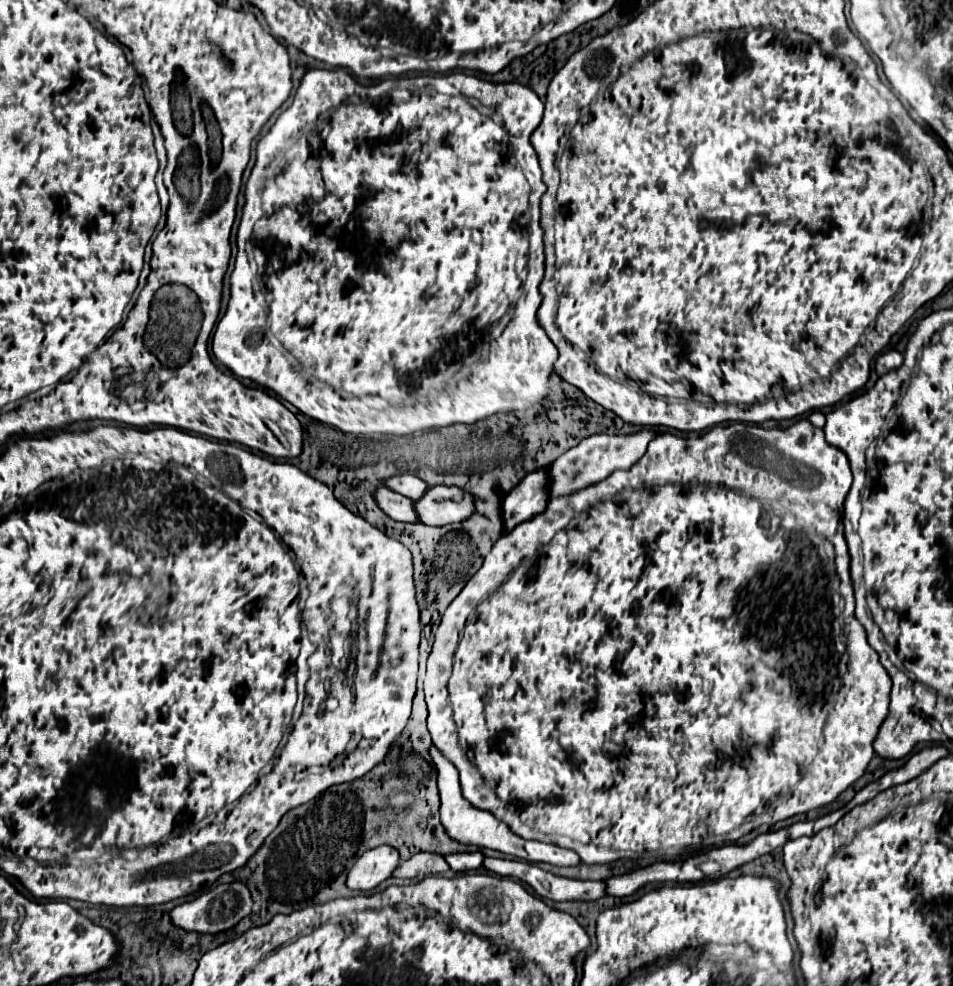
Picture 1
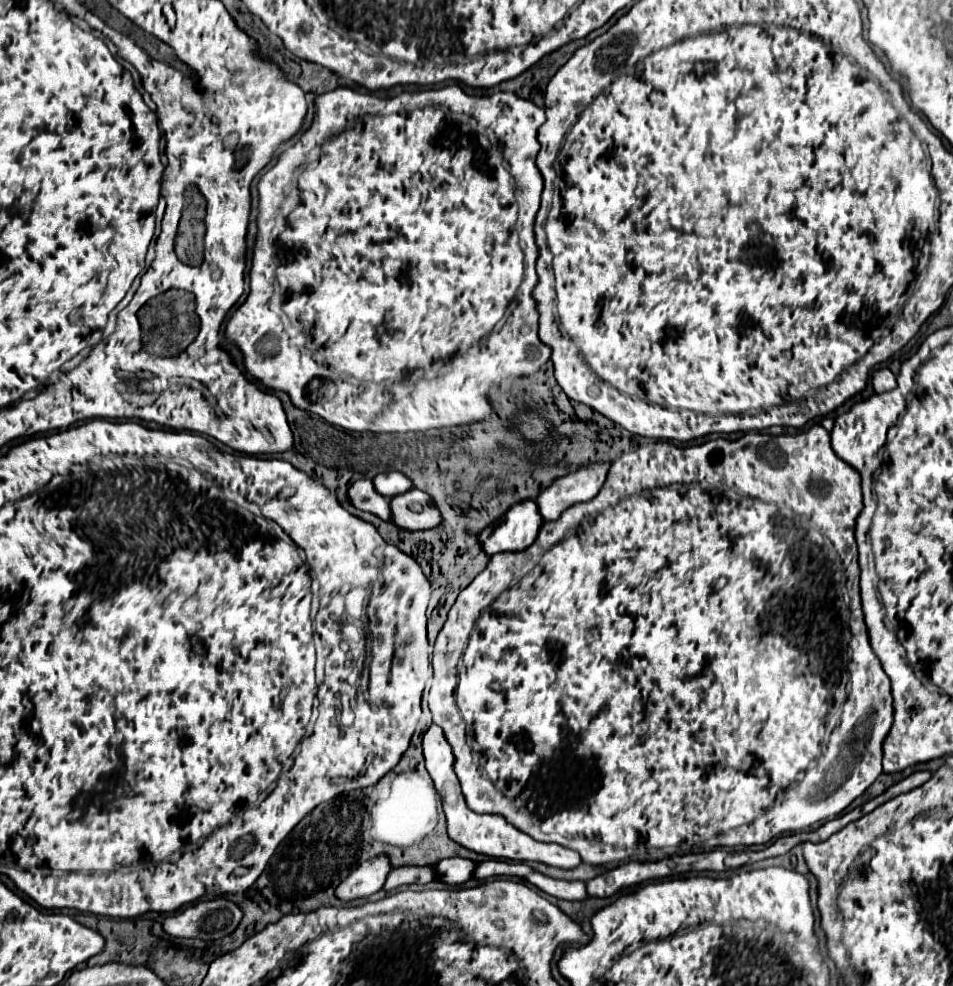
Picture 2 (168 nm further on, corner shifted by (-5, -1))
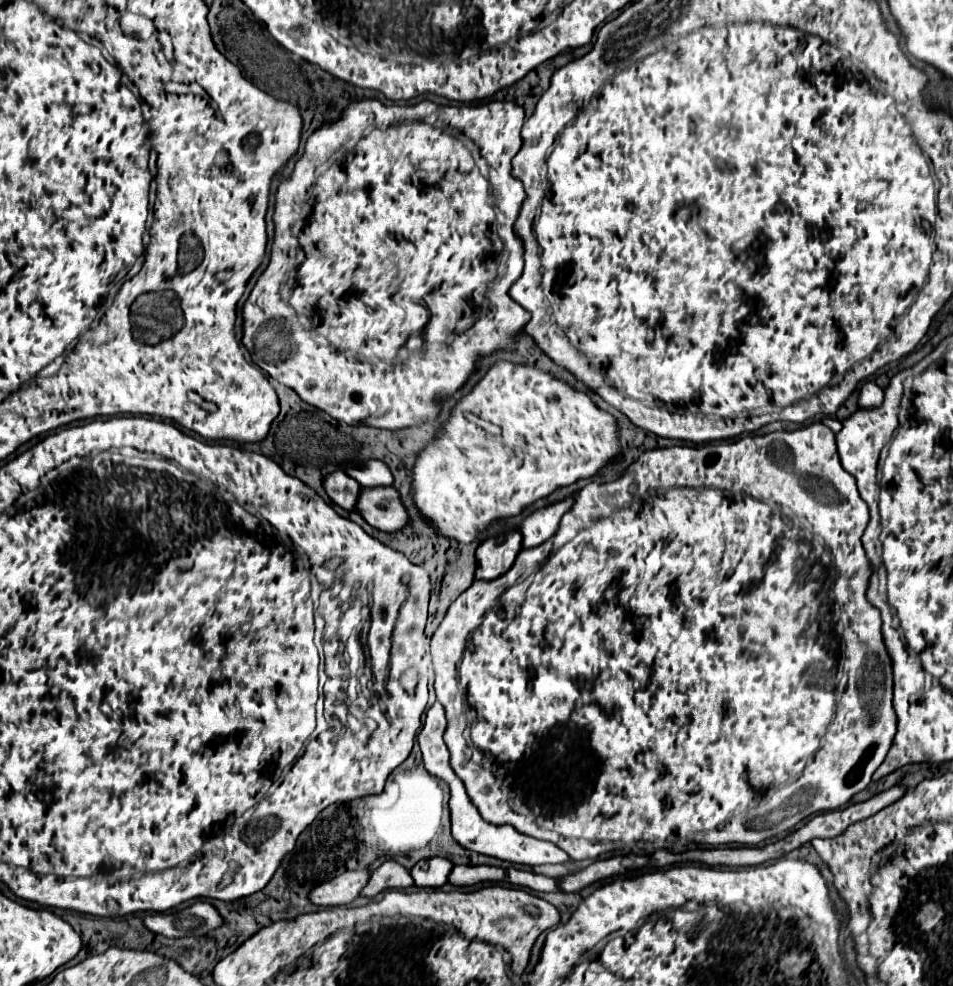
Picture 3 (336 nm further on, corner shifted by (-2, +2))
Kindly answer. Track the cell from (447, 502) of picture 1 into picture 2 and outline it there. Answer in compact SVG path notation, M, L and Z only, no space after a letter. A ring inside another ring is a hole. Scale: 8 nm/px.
M412 489L406 495L392 499L394 507L394 523L402 529L418 531L418 529L434 529L442 523L442 513L432 501L430 495L426 495L420 489Z

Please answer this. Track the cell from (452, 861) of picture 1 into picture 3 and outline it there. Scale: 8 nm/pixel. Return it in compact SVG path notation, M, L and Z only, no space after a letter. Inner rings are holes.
M429 858L421 860L411 868L413 884L419 888L439 888L447 882L447 872L451 872L453 864L447 858Z

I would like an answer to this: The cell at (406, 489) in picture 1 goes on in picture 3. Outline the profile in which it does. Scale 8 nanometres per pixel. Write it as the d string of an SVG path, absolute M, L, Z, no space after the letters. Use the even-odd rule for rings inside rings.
M367 460L359 468L349 466L349 468L345 468L345 472L353 480L357 480L363 488L371 488L371 486L391 486L391 480L393 480L389 468L383 462L379 462L379 460Z

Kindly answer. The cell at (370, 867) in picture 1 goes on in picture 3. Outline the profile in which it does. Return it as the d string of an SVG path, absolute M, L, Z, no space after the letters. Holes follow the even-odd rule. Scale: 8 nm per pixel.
M369 870L343 872L341 876L315 886L309 892L309 900L315 906L345 906L359 896L367 880L369 880Z

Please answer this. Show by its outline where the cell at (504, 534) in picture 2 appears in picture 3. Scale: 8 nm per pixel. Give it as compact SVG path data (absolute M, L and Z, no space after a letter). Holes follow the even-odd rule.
M509 532L485 540L477 548L477 570L475 580L495 580L503 576L521 552L521 534Z

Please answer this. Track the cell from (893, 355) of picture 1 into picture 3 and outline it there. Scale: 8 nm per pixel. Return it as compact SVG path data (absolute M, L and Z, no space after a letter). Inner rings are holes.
M865 382L859 394L859 408L861 410L879 408L881 402L883 402L883 390L875 382Z

